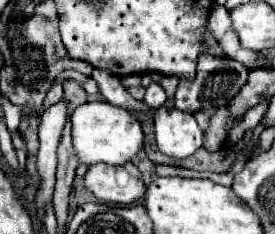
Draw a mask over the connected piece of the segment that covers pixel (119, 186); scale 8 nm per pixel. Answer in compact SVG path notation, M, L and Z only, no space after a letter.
M133 162L121 166L91 164L85 172L85 186L103 204L135 204L145 190L143 176Z

